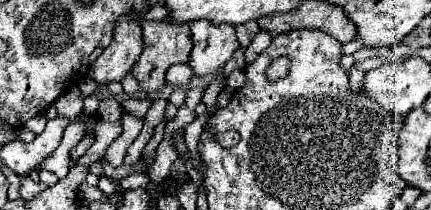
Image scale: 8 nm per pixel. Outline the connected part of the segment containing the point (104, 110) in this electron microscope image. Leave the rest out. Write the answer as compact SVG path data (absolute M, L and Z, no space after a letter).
M108 97L104 101L100 101L100 117L104 121L121 122L123 107L114 97Z

